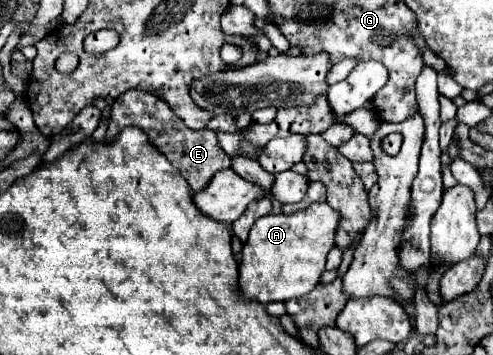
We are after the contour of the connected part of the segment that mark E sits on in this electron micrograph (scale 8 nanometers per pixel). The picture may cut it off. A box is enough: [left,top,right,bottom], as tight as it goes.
[105,91,231,193]

